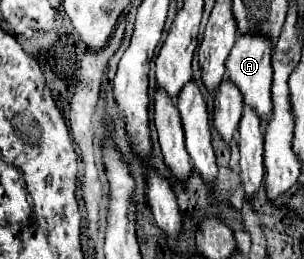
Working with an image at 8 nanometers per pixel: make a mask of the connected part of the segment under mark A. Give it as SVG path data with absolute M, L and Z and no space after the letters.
M244 34L236 38L234 48L230 50L230 56L226 60L226 72L228 78L238 86L238 90L244 96L244 104L252 106L260 118L266 122L272 112L272 98L270 98L270 86L272 86L272 66L270 66L270 54L272 54L272 42L266 42L266 38L258 38L252 34Z

